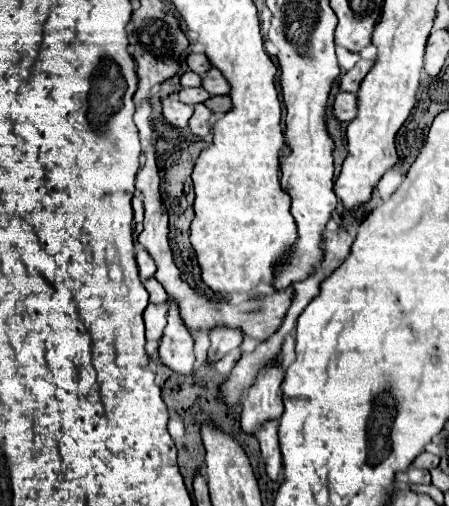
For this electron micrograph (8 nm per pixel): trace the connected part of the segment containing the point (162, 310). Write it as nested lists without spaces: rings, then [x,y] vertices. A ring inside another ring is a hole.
[[[148,304],[144,310],[144,322],[146,322],[146,340],[160,340],[162,332],[166,328],[166,304]]]

